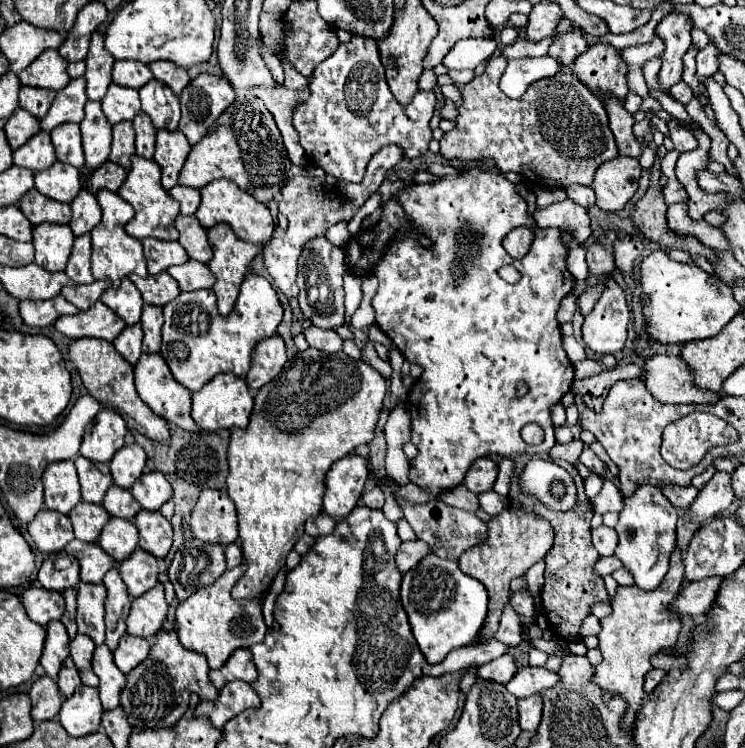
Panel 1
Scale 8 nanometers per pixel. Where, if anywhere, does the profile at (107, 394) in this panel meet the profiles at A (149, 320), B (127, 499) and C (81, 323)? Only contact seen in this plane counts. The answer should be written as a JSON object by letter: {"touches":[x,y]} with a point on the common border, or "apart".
{"A":"apart","B":"apart","C":{"touches":[93,337]}}

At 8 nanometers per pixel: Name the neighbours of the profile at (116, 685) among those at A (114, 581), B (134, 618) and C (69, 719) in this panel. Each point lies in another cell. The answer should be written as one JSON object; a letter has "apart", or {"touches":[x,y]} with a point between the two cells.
{"A":{"touches":[108,647]},"B":"apart","C":{"touches":[100,699]}}

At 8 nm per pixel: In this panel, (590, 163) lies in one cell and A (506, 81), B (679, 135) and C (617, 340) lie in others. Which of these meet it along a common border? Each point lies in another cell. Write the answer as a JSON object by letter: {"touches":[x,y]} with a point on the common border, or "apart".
{"A":{"touches":[526,89]},"B":"apart","C":"apart"}

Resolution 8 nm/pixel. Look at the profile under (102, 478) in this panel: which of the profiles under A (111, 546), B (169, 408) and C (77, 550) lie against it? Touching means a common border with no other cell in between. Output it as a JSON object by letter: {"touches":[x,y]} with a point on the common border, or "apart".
{"A":"apart","B":"apart","C":"apart"}

